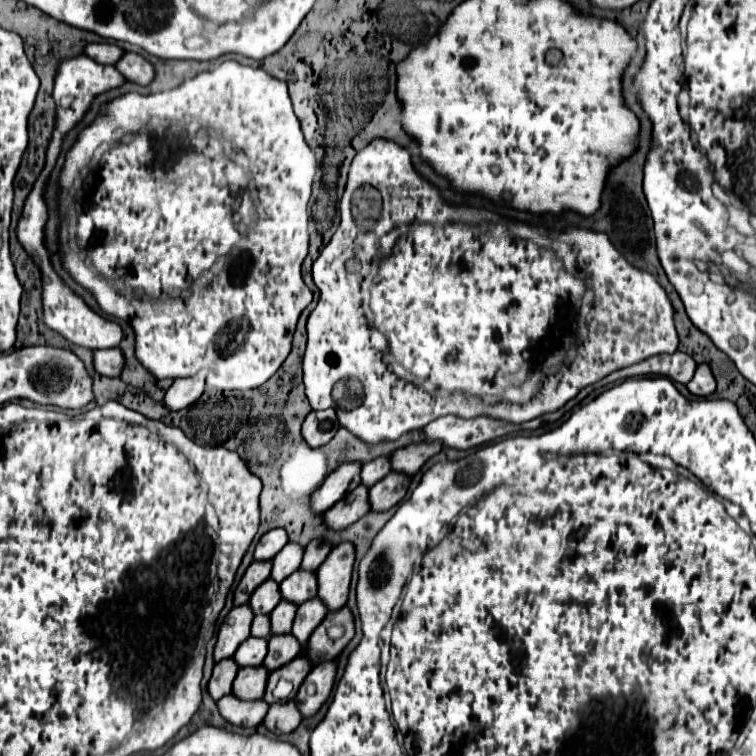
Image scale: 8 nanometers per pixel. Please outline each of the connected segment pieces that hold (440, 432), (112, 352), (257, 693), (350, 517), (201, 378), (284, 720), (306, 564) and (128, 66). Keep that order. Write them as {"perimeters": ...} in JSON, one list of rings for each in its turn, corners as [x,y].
{"perimeters":[[[[442,416],[430,422],[424,432],[426,440],[442,440],[446,448],[468,450],[480,444],[492,442],[504,434],[504,428],[510,422],[496,420],[490,416],[476,416],[476,418],[458,418],[458,416]]],[[[106,348],[94,352],[94,368],[102,376],[120,376],[124,368],[124,354],[120,348]]],[[[264,666],[240,668],[232,686],[232,694],[236,694],[242,700],[260,700],[266,690],[268,674],[270,672]]],[[[360,484],[356,490],[346,494],[340,502],[336,502],[328,512],[324,512],[324,520],[330,528],[340,530],[340,528],[354,524],[356,520],[360,520],[368,512],[370,512],[368,488],[364,484]]],[[[198,372],[196,376],[190,376],[190,378],[176,378],[164,396],[166,408],[182,410],[182,408],[190,406],[192,402],[196,402],[202,396],[204,384],[206,384],[204,372]]],[[[288,702],[288,704],[270,704],[270,710],[264,718],[266,728],[280,736],[280,734],[290,734],[298,728],[298,724],[302,722],[302,714],[296,706],[296,702]]],[[[312,540],[312,544],[306,546],[306,552],[304,552],[304,560],[302,560],[302,568],[306,570],[316,570],[328,556],[328,552],[332,550],[332,544],[324,544],[324,546],[318,546],[316,540]]],[[[132,52],[124,54],[120,64],[116,64],[116,68],[126,80],[136,82],[140,86],[148,86],[154,80],[154,66],[148,60],[144,60],[140,54],[132,54]]]]}

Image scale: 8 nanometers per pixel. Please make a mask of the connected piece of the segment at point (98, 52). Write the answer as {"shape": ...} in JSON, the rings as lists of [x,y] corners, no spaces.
{"shape":[[[90,44],[86,46],[86,54],[100,64],[116,64],[124,50],[114,44]]]}

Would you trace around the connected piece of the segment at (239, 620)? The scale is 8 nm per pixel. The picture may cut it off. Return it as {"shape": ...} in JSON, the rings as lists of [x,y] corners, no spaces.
{"shape":[[[250,604],[234,606],[228,612],[224,624],[218,630],[218,644],[214,650],[214,660],[224,660],[224,658],[234,656],[238,644],[250,636],[252,618],[254,618],[254,612],[252,612]]]}

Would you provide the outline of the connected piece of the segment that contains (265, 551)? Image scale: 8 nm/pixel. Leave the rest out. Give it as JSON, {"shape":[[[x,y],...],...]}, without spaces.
{"shape":[[[274,528],[270,532],[266,532],[254,552],[254,560],[272,560],[288,542],[288,532],[284,532],[284,528]]]}

